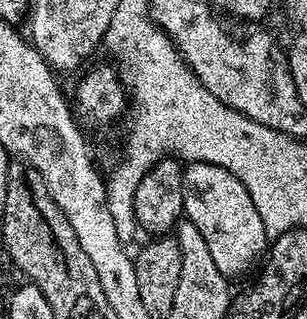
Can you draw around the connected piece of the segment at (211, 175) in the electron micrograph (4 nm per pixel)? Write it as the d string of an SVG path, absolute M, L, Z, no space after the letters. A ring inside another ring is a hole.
M208 162L188 163L183 173L183 207L187 222L197 226L213 255L214 265L223 276L235 279L261 262L270 236L250 193L229 170Z

